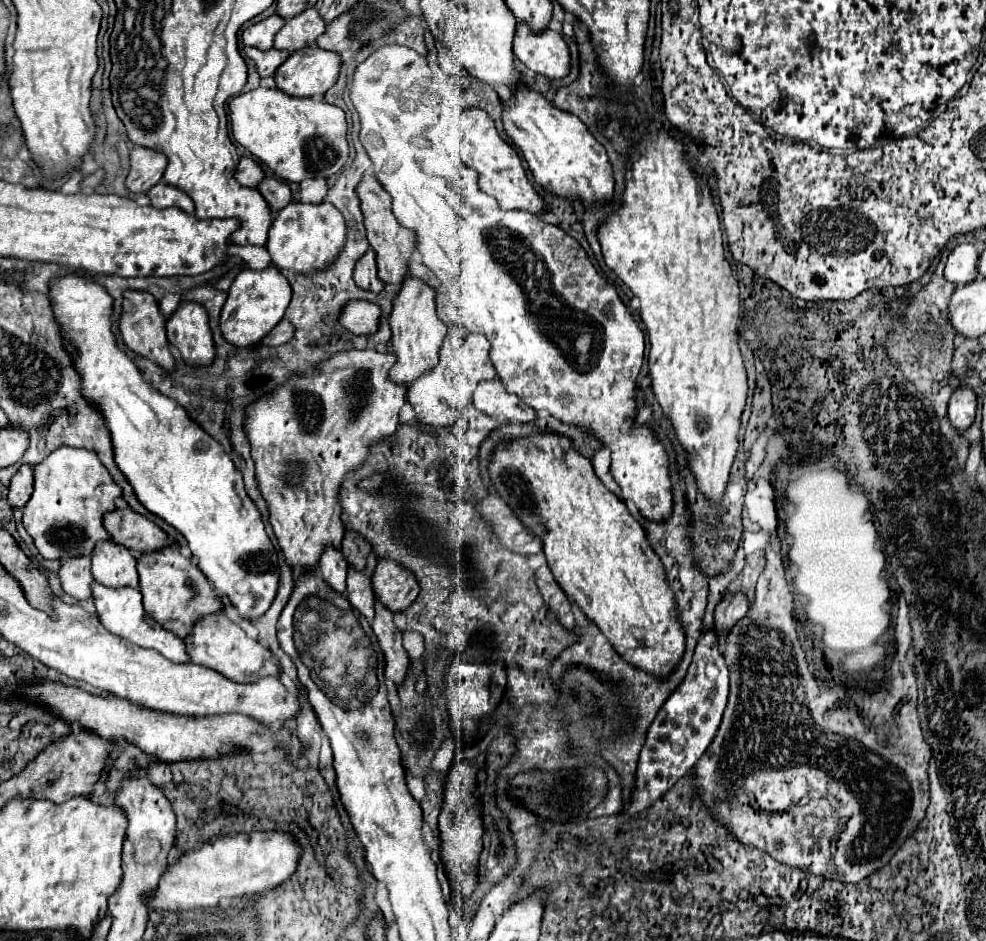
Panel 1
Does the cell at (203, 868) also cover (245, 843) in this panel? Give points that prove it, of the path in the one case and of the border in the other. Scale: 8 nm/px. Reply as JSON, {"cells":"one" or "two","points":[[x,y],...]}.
{"cells":"one","points":[[221,850]]}

